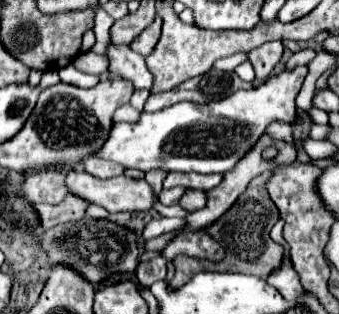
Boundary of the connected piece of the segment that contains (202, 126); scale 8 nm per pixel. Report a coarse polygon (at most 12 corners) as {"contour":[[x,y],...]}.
{"contour":[[307,66],[213,104],[113,122],[95,158],[225,174],[271,120]]}

